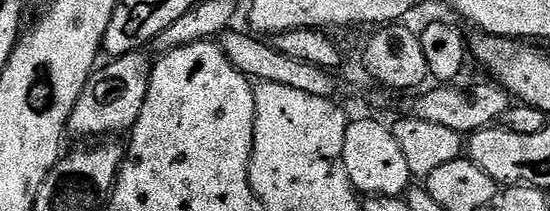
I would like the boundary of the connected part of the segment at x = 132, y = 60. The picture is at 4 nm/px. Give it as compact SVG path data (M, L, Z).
M144 50L128 52L125 56L109 59L105 68L100 66L93 71L68 119L71 135L112 138L115 132L127 133L136 125L138 114L142 114L142 106L146 102L154 63L153 57L146 53Z

